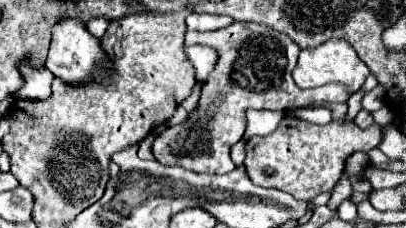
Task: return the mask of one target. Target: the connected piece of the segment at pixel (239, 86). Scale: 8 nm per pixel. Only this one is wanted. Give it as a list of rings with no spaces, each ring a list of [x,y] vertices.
[[[231,23],[225,29],[211,33],[187,31],[185,45],[207,45],[217,51],[217,63],[201,87],[201,99],[193,113],[179,125],[161,131],[153,145],[153,157],[161,165],[179,165],[195,173],[229,173],[235,169],[229,149],[245,133],[247,109],[293,111],[311,103],[345,103],[349,99],[343,85],[329,83],[313,91],[303,91],[295,85],[291,71],[299,57],[299,47],[281,31],[259,23]]]

